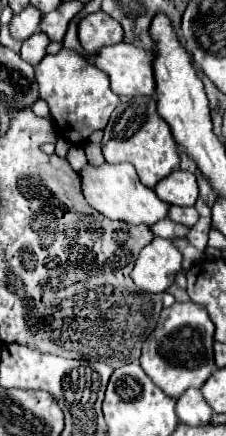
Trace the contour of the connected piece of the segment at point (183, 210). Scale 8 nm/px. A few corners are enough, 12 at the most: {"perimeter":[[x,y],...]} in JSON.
{"perimeter":[[170,207],[168,217],[182,225],[194,225],[194,207]]}

